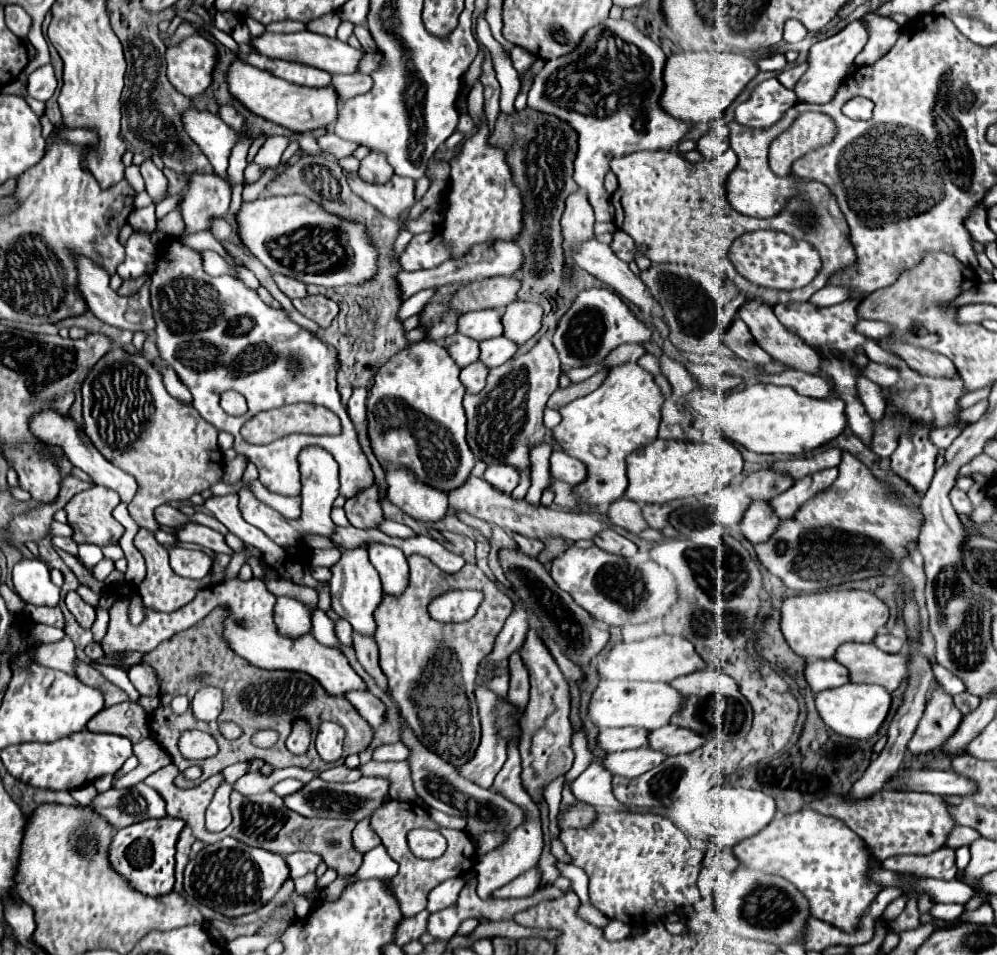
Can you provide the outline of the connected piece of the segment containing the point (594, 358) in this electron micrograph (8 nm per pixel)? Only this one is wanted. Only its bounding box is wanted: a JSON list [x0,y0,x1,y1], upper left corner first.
[553,290,651,368]

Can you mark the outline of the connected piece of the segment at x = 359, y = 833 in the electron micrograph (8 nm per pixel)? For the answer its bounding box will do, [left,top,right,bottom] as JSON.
[352,817,381,854]

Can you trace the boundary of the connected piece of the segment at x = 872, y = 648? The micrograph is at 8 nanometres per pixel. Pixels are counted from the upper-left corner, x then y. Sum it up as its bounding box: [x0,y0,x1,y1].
[835,642,907,692]

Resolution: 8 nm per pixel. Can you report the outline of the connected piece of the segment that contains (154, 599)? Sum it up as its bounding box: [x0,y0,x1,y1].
[134,528,213,612]

